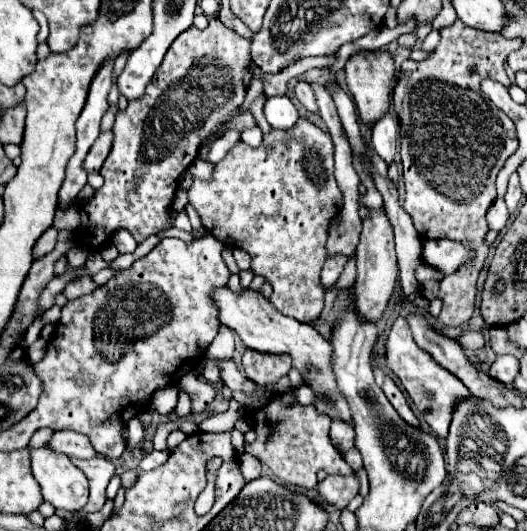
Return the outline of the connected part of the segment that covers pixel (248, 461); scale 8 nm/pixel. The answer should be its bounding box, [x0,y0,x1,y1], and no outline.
[240,453,260,482]

